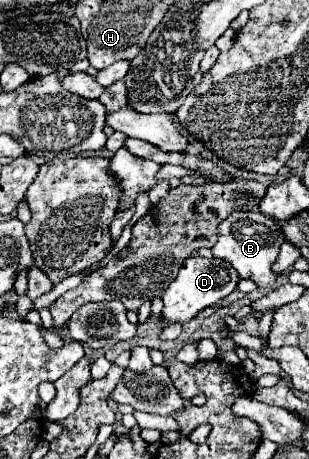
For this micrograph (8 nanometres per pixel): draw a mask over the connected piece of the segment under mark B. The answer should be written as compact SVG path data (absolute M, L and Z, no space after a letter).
M232 211L228 219L224 219L218 227L220 235L216 245L212 247L212 255L220 257L238 271L240 279L252 279L256 285L274 285L276 275L272 275L270 265L278 255L278 247L284 243L284 235L272 219L262 215L260 211Z

